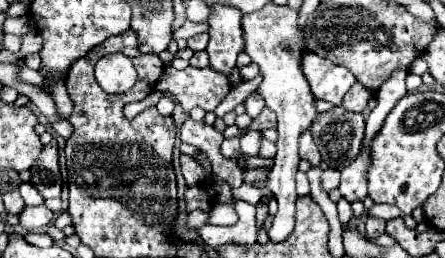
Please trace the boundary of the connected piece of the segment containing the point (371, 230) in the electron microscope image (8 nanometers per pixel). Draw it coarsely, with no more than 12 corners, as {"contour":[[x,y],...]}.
{"contour":[[367,217],[365,237],[379,237],[385,231],[385,219]]}

